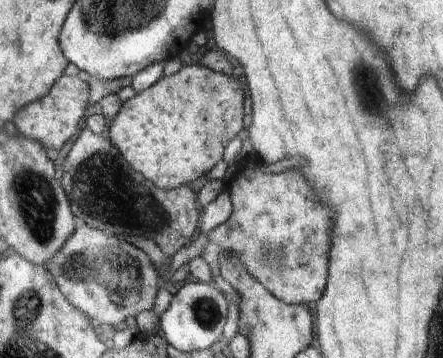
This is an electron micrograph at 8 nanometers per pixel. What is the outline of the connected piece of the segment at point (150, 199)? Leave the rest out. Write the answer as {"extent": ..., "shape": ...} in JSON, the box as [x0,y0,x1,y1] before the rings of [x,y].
{"extent":[59,127,201,259],"shape":[[[87,127],[81,130],[69,150],[59,170],[59,181],[68,197],[71,212],[87,226],[99,228],[107,236],[129,234],[149,238],[167,258],[172,259],[197,233],[201,211],[190,185],[173,190],[157,188],[135,172],[123,156],[119,156],[110,139],[91,132]]]}

